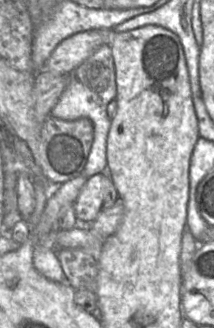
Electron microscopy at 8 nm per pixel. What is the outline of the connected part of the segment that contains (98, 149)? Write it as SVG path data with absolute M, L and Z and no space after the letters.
M107 44L102 45L80 66L68 74L68 84L50 115L61 120L74 121L80 118L89 119L94 128L93 142L82 171L85 177L107 171L106 145L111 119L107 115L107 106L117 94L115 67L112 49Z

